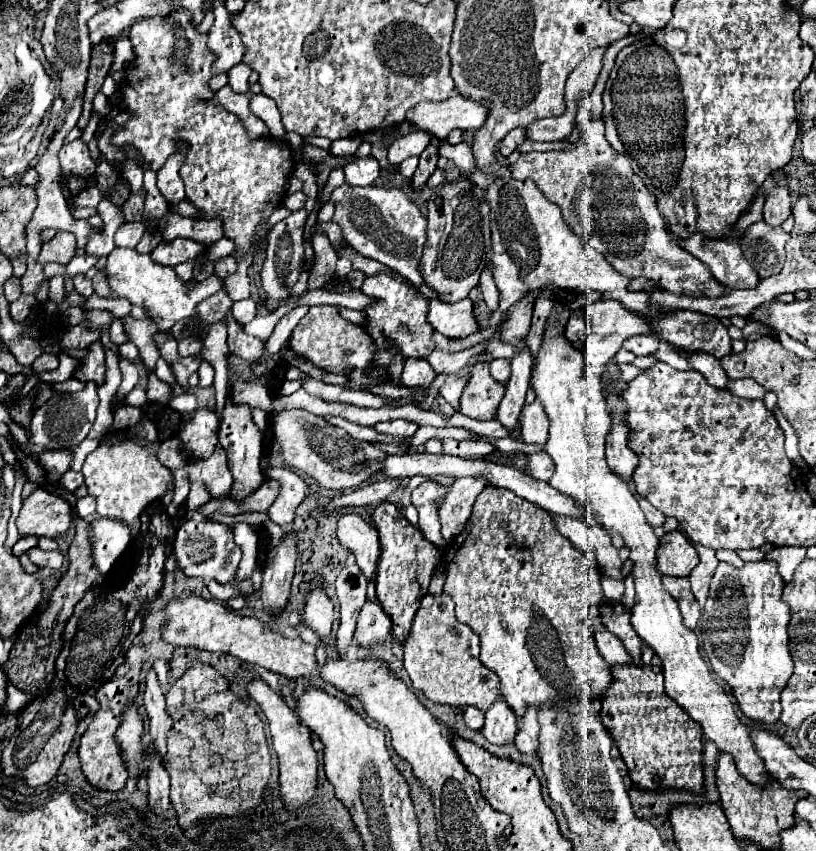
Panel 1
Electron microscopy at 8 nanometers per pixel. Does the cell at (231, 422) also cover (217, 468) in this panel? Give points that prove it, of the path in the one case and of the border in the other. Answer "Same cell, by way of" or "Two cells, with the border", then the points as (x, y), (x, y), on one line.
Two cells, with the border (219, 445), (224, 447), (226, 451), (228, 468), (233, 476), (232, 489), (228, 497)

